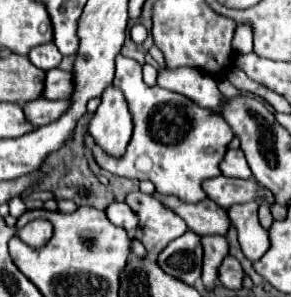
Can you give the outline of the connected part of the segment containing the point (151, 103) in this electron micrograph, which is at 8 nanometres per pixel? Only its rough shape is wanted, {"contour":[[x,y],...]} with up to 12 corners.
{"contour":[[117,57],[113,85],[135,125],[115,175],[153,181],[159,195],[203,201],[231,127],[179,93],[149,87]]}

